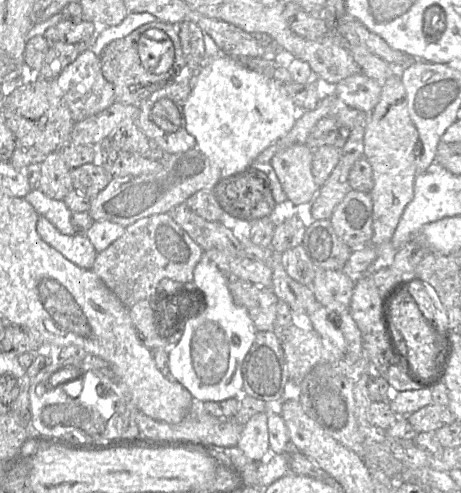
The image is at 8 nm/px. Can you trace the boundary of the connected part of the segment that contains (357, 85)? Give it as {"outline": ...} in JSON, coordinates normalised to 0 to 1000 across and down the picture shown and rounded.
{"outline":[[[761,152],[729,172],[729,195],[746,217],[805,229],[824,205],[829,174],[787,152]]]}

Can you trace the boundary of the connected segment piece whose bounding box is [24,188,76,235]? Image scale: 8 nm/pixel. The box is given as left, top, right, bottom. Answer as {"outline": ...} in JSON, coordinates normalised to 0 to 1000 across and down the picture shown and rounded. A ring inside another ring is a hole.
{"outline":[[[85,381],[69,383],[52,404],[72,418],[85,438],[100,442],[134,475],[163,477],[154,454],[156,430],[137,406],[106,402]]]}

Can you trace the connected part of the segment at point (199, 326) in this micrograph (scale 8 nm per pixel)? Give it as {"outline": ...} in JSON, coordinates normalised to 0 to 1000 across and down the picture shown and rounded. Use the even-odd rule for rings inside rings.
{"outline":[[[440,521],[421,544],[416,572],[440,592],[447,621],[403,649],[388,696],[367,706],[369,757],[425,813],[521,807],[527,801],[525,738],[560,671],[534,625],[508,613],[492,560],[462,531]]]}

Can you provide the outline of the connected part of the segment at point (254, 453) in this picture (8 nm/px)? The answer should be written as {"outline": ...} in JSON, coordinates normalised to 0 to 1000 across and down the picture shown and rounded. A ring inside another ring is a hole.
{"outline":[[[551,842],[529,864],[512,903],[527,921],[553,935],[575,933],[586,923],[579,842]]]}

